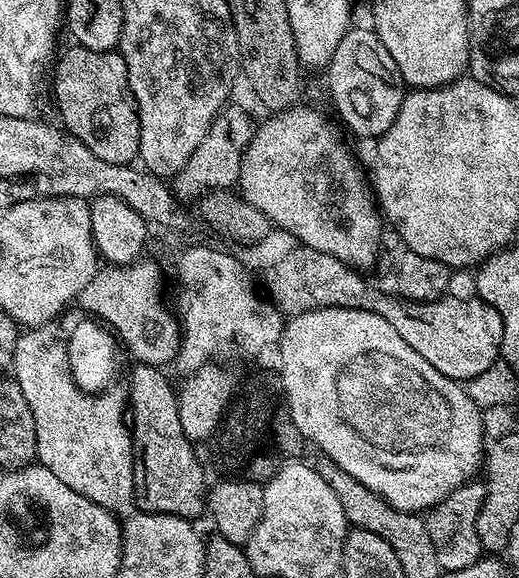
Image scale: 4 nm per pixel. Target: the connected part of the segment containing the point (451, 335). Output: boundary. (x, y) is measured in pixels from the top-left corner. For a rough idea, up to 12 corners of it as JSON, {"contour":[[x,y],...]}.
{"contour":[[295,245],[263,283],[287,317],[385,317],[437,373],[469,381],[500,358],[482,299],[386,295],[337,257]]}

